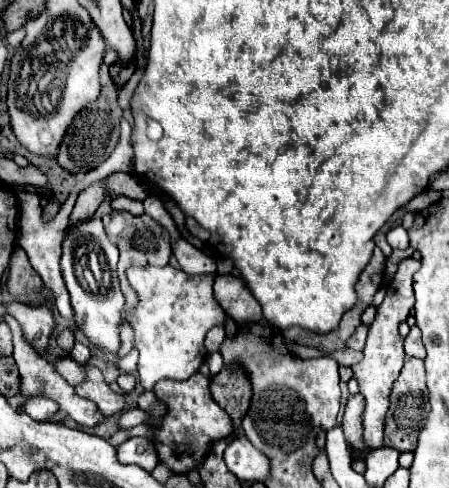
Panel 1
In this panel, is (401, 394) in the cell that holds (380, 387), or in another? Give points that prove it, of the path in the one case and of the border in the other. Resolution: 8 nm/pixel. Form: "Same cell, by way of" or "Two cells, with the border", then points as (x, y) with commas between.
Two cells, with the border (384, 447), (384, 419), (389, 409), (391, 390), (407, 358)

